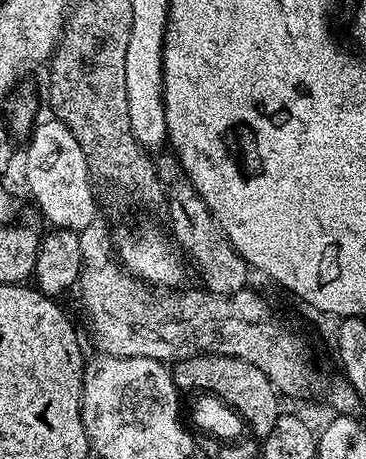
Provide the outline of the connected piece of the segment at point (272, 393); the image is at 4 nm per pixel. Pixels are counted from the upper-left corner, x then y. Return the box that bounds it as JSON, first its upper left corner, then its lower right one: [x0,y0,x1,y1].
[173,355,280,440]

